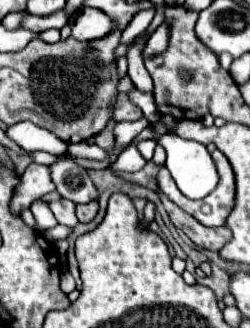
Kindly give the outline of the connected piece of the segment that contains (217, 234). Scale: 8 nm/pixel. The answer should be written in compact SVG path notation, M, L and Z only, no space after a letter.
M157 189L157 193L159 193L159 199L161 199L165 211L169 213L171 223L177 229L181 229L197 247L219 251L227 241L231 241L233 235L231 235L231 229L229 227L205 227L197 219L193 219L185 211L181 211L175 203L171 203L159 189Z

